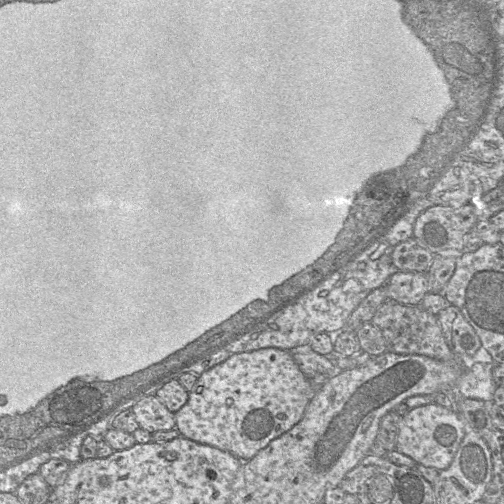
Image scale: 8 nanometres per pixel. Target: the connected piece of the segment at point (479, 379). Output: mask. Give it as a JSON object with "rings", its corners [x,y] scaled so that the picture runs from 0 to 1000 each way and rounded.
{"rings":[[[940,718],[907,756],[907,772],[925,790],[980,794],[986,768],[976,736],[984,720]]]}

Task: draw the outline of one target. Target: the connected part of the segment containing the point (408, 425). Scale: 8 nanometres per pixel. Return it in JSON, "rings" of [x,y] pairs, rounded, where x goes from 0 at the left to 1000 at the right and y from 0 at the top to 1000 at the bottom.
{"rings":[[[855,800],[812,810],[796,827],[786,893],[812,905],[827,921],[875,935],[893,925],[921,863],[919,829],[903,812]]]}

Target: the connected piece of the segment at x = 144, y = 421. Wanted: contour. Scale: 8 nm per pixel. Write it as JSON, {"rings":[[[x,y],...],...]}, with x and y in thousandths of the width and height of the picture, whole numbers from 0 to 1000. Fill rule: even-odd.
{"rings":[[[310,784],[284,790],[260,813],[276,845],[300,861],[347,851],[347,819],[335,815]]]}

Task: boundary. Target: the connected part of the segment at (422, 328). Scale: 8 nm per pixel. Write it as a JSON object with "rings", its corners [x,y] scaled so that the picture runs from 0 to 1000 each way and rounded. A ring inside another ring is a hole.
{"rings":[[[768,595],[748,613],[736,641],[758,659],[770,698],[841,704],[879,718],[903,718],[909,712],[883,677],[867,627],[833,607],[808,607]]]}

